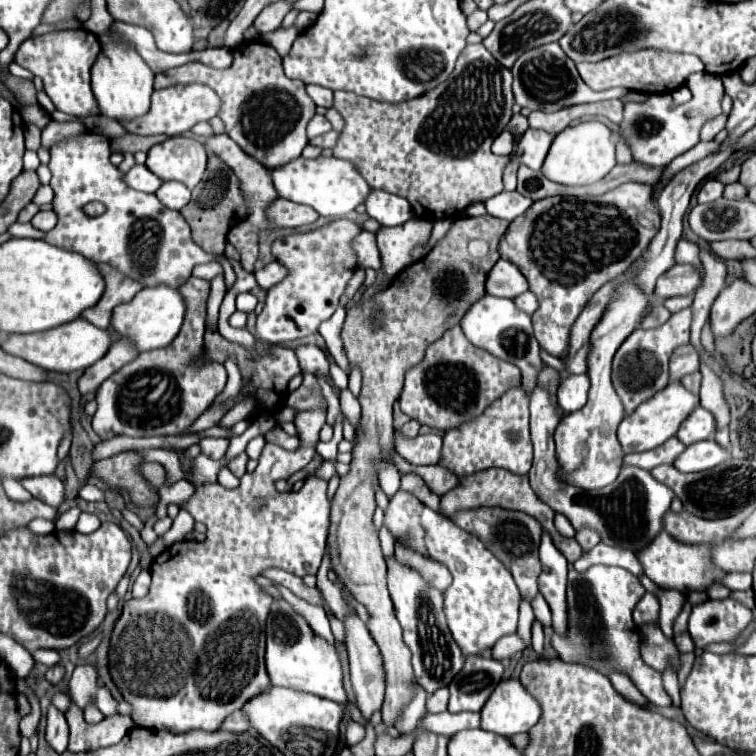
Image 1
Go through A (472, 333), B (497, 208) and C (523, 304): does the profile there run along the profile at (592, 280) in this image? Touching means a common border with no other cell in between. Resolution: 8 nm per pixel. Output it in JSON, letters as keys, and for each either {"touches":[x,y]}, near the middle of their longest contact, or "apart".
{"A":{"touches":[533,332]},"B":{"touches":[521,213]},"C":{"touches":[536,299]}}

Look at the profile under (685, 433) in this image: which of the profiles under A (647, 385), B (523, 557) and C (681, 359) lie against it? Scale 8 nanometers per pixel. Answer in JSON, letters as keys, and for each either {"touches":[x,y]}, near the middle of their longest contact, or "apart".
{"A":"apart","B":"apart","C":"apart"}

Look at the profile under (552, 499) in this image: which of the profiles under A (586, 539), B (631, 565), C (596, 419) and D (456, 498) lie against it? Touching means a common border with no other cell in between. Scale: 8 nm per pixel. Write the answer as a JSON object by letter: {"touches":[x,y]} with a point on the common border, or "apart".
{"A":{"touches":[592,531]},"B":{"touches":[619,546]},"C":{"touches":[557,467]},"D":{"touches":[538,496]}}

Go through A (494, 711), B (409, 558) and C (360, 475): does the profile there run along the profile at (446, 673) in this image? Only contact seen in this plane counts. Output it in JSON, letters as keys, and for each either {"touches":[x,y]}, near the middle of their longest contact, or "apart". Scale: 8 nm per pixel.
{"A":"apart","B":{"touches":[419,573]},"C":{"touches":[399,622]}}

